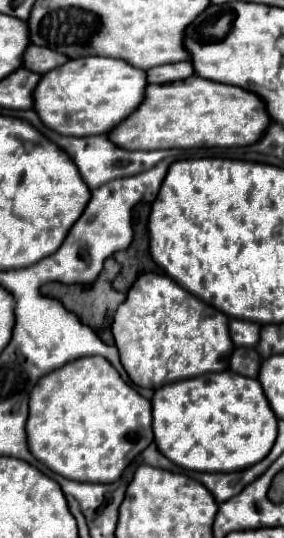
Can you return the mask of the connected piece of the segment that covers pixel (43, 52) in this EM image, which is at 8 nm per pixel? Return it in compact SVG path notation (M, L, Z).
M34 44L24 54L24 66L30 68L32 72L38 72L38 74L46 74L46 72L62 66L68 60L70 58L60 54L60 52L54 52L50 48L40 48L40 46L34 46Z

